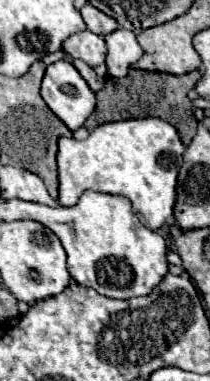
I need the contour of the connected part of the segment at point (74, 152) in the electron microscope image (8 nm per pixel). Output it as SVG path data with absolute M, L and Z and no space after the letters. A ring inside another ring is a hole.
M131 118L97 126L85 140L59 138L59 202L61 206L75 206L85 190L121 194L133 202L133 210L143 226L159 230L167 218L173 216L177 174L183 162L185 146L177 130L161 118Z

